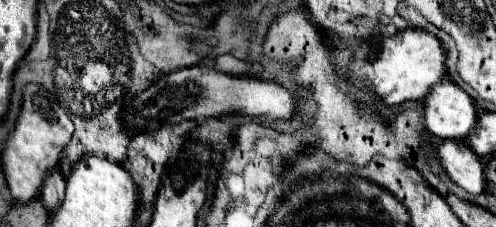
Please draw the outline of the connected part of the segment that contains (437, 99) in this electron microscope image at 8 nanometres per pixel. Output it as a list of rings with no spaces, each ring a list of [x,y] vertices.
[[[452,81],[436,83],[424,99],[424,125],[438,139],[464,139],[476,123],[472,99]]]

